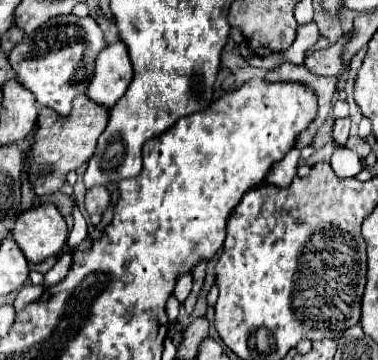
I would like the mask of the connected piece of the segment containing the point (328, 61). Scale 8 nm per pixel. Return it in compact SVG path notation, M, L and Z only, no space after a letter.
M345 33L337 43L325 47L325 49L317 49L311 55L305 57L305 65L309 71L313 71L315 75L337 75L343 67L341 63L341 49L347 43L349 33Z

